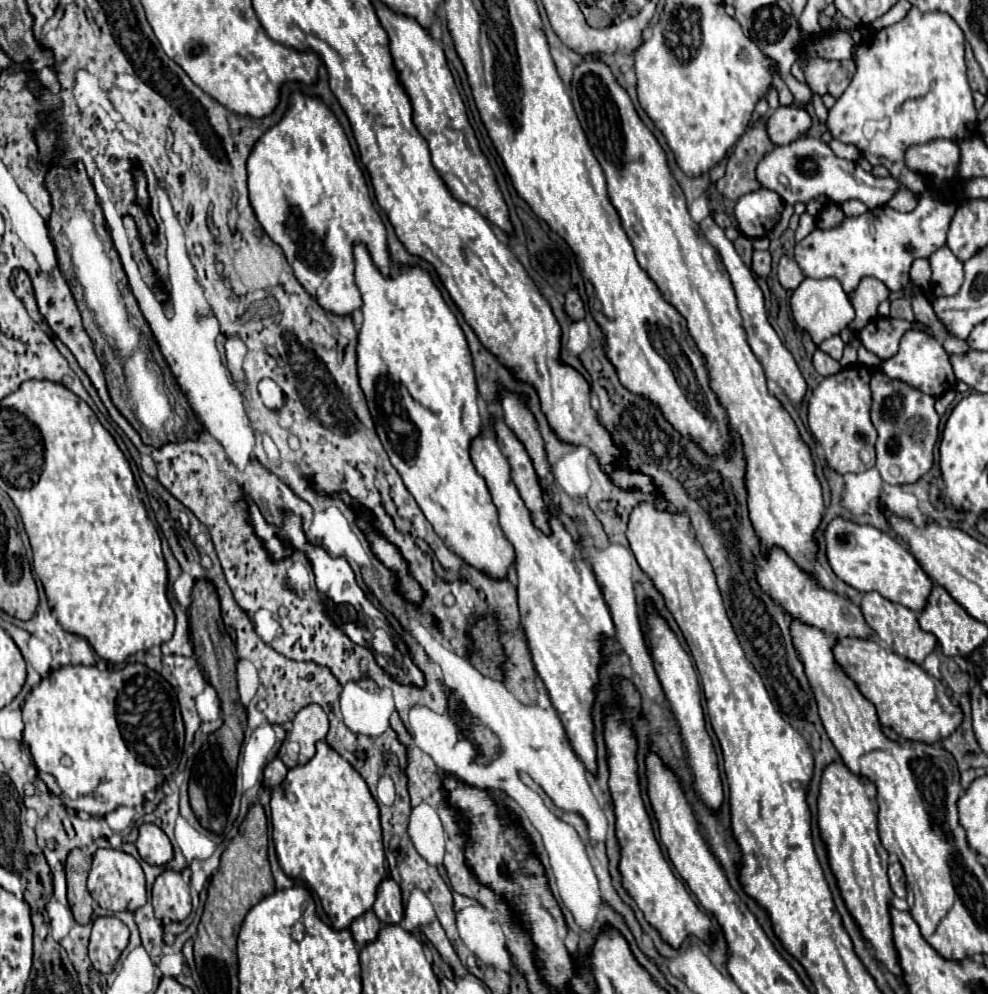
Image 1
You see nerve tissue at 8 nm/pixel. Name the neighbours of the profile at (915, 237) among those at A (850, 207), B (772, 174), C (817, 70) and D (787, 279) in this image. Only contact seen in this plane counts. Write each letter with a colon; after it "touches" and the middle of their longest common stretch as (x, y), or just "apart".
A: touches (858, 215)
B: touches (877, 206)
C: apart
D: touches (799, 266)

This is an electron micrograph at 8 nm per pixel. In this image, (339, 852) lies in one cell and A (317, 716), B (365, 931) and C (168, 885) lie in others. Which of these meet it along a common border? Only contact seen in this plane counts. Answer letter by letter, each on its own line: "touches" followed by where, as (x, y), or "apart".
A: touches (311, 757)
B: touches (359, 916)
C: apart

